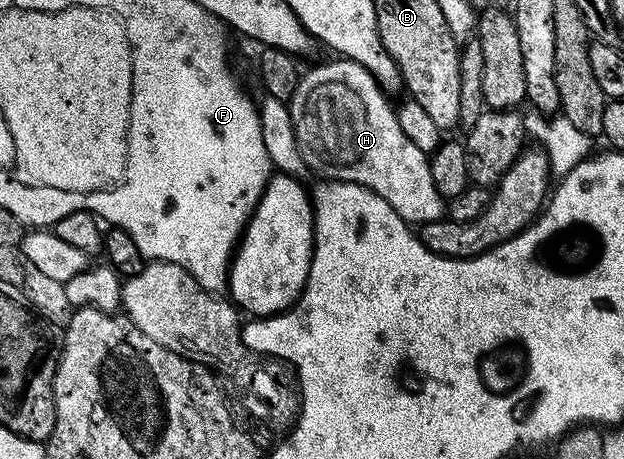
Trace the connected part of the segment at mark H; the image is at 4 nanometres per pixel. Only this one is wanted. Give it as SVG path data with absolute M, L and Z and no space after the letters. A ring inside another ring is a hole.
M333 60L337 62L325 62L322 66L313 66L309 71L302 73L297 80L297 87L295 88L295 96L291 96L291 100L287 103L289 108L289 119L293 125L293 135L297 141L299 152L303 156L306 167L315 173L321 174L322 179L332 180L335 182L354 182L363 188L371 188L371 192L375 192L383 200L387 200L387 204L391 204L391 208L397 213L400 218L407 224L424 224L427 222L438 221L446 213L447 202L441 197L441 194L435 188L435 184L431 180L431 168L429 167L429 159L423 151L415 148L415 144L411 144L411 140L407 140L407 136L403 136L403 128L399 128L399 120L397 119L397 111L385 99L382 83L376 82L371 76L371 72L367 68L363 68L357 62L350 62L348 60Z

